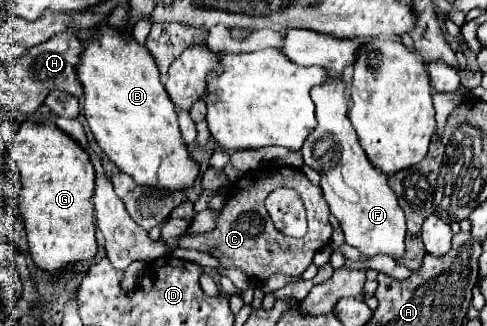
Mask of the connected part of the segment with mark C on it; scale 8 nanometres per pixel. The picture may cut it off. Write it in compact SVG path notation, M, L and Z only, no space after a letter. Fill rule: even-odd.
M269 167L255 169L245 173L235 183L219 215L215 229L201 235L183 235L179 237L179 247L199 249L203 253L209 253L223 267L239 267L241 271L249 273L249 277L253 277L255 281L263 281L273 273L297 277L311 265L313 255L329 243L329 237L333 233L329 225L329 215L331 213L327 209L327 203L323 201L321 189L313 185L299 169L293 169L293 167L273 167L273 171ZM277 187L295 189L303 201L311 201L311 227L303 239L281 237L281 233L271 225L271 219L267 217L263 201Z

